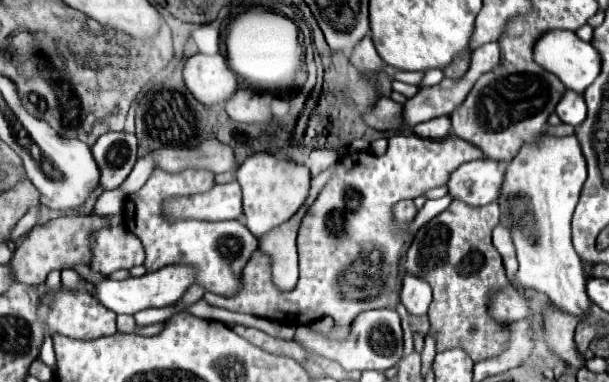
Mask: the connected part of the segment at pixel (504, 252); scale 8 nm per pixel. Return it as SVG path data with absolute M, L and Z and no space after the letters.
M498 224L498 226L494 228L492 242L494 242L494 248L498 250L498 254L502 256L506 274L508 274L508 276L514 276L514 274L516 274L516 268L518 268L518 260L516 260L516 248L514 248L514 244L512 244L512 232L510 232L506 226Z

